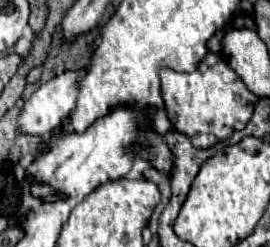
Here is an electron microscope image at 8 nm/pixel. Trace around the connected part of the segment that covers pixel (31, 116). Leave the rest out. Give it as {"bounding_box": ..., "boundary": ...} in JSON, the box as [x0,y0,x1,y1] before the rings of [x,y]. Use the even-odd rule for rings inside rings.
{"bounding_box":[18,71,82,137],"boundary":[[[62,71],[26,101],[20,117],[18,131],[46,137],[64,117],[76,107],[76,93],[82,71]]]}

